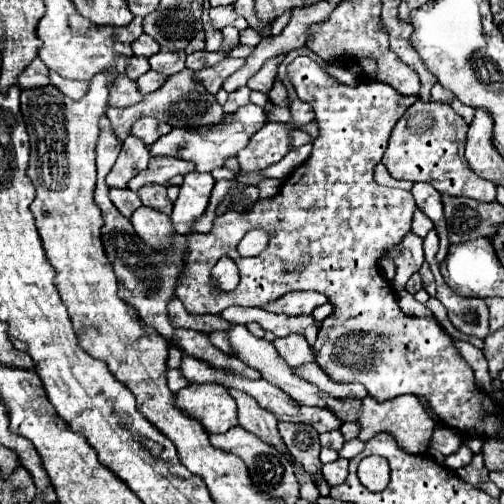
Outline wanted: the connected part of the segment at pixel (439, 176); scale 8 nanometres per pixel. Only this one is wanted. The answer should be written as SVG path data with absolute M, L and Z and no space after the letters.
M417 100L395 124L381 162L397 180L427 182L439 194L467 196L479 202L493 202L497 186L489 184L487 180L479 180L479 176L467 166L463 158L463 134L467 132L467 128L469 126L465 124L465 120L459 114L455 114L455 110L449 104Z

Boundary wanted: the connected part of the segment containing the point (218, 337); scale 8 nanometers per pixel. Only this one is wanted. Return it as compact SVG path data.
M211 332L209 338L211 338L211 342L213 342L219 350L223 350L225 354L231 354L231 344L229 344L227 332Z

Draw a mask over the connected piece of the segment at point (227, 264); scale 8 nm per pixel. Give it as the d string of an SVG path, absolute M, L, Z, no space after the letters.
M221 258L211 270L211 278L219 284L221 290L235 290L239 284L239 272L231 258Z

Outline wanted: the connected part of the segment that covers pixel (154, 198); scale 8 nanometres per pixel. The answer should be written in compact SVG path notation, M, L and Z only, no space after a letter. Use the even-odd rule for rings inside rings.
M145 184L137 190L137 196L141 198L143 206L149 206L157 212L163 214L171 214L173 210L173 202L167 198L167 186L161 184Z

